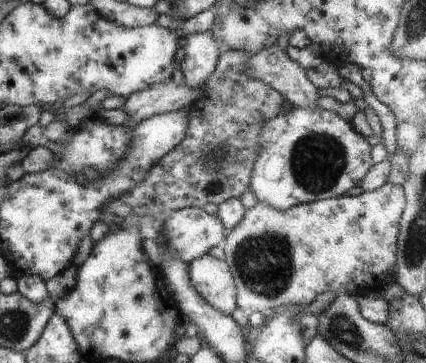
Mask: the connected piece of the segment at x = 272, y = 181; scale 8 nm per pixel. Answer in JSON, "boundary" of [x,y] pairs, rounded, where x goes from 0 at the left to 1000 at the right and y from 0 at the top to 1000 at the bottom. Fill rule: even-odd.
{"boundary":[[[688,295],[678,309],[662,303],[615,353],[587,521],[608,559],[664,584],[707,559],[805,540],[824,518],[843,512],[876,457],[869,427],[873,394],[843,369],[826,339],[772,298]]]}

